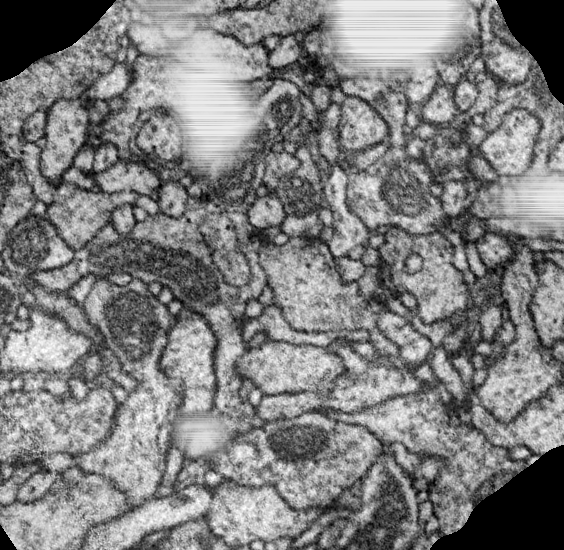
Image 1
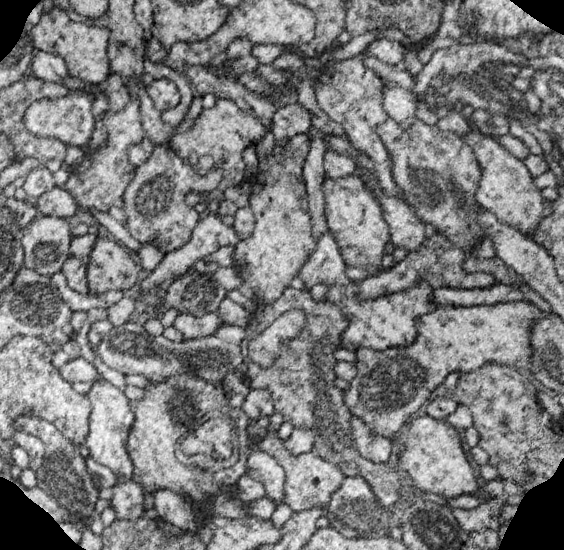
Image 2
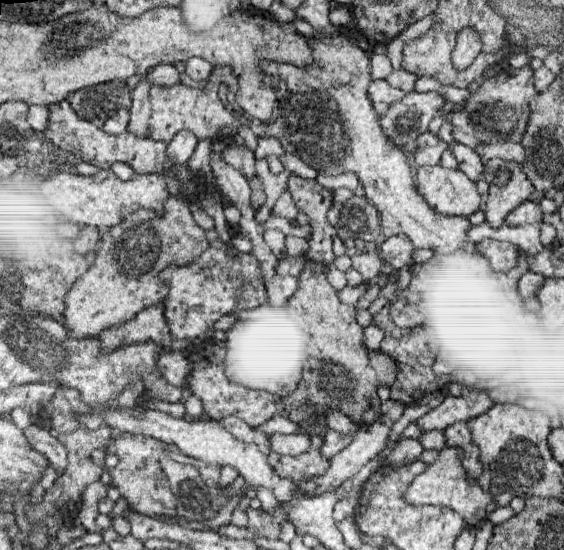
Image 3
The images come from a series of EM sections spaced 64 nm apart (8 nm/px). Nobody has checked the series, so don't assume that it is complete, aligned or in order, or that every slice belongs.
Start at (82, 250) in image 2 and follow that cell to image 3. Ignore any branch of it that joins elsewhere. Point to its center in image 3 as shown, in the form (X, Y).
(472, 165)

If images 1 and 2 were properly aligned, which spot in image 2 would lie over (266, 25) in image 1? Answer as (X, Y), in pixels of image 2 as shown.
(62, 396)

